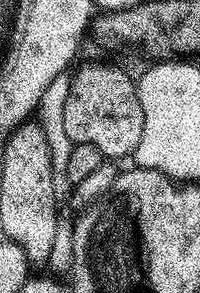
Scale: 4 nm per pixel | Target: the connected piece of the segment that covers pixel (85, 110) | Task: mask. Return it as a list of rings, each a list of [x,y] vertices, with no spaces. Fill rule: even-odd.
[[[113,65],[85,70],[70,86],[67,101],[63,104],[63,122],[68,142],[93,143],[93,147],[107,159],[130,158],[137,143],[141,143],[145,123],[136,78]]]

